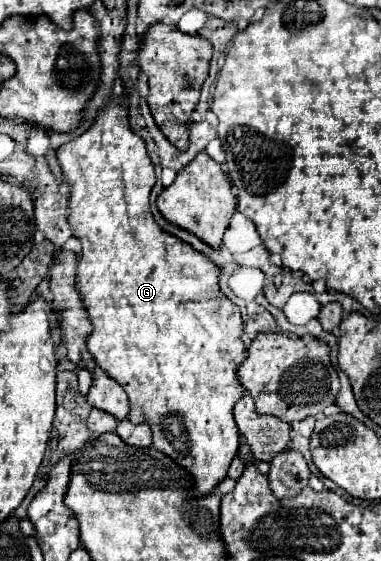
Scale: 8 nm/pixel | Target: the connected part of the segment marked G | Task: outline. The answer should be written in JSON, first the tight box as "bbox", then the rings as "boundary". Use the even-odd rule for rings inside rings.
{"bbox":[57,98,245,496],"boundary":[[[121,98],[121,104],[115,104],[115,100],[111,100],[99,114],[97,122],[79,138],[75,138],[73,142],[61,146],[57,150],[57,158],[59,164],[63,168],[63,176],[65,182],[71,184],[71,196],[69,196],[69,224],[73,228],[73,234],[81,240],[81,260],[79,260],[79,268],[77,268],[77,290],[85,296],[83,304],[85,310],[91,318],[93,324],[93,334],[89,336],[89,352],[93,354],[97,366],[109,374],[129,396],[131,402],[131,412],[129,412],[129,420],[133,424],[149,424],[151,432],[153,432],[153,446],[167,454],[171,460],[175,460],[175,464],[179,464],[181,468],[185,468],[191,478],[193,478],[193,496],[207,496],[211,494],[217,484],[221,480],[227,478],[227,470],[231,460],[235,458],[237,450],[239,450],[239,430],[237,424],[233,420],[233,406],[237,404],[237,400],[243,396],[243,386],[237,380],[237,368],[239,364],[245,360],[245,344],[241,342],[241,334],[243,334],[243,320],[239,314],[239,308],[219,290],[219,268],[207,260],[203,254],[199,254],[197,250],[193,250],[187,242],[181,242],[179,238],[161,232],[161,228],[155,224],[151,210],[149,210],[149,194],[151,188],[155,186],[155,172],[153,172],[153,164],[147,156],[147,148],[145,142],[129,128],[129,120],[127,120],[127,102],[125,98]]]}

